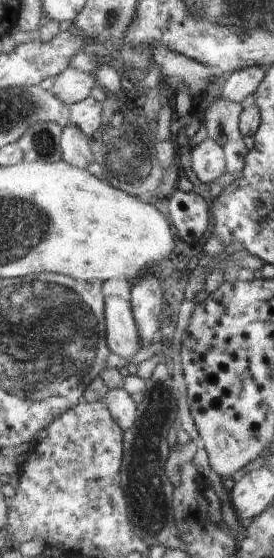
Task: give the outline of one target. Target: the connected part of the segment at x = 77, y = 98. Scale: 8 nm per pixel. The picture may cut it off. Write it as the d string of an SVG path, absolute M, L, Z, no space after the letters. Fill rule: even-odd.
M69 68L56 77L53 93L67 104L75 104L91 97L91 91L99 85L94 73L85 73L79 69Z

